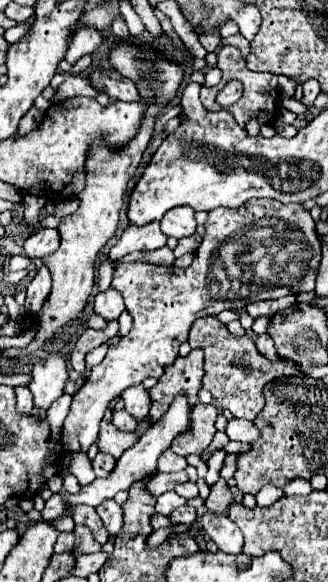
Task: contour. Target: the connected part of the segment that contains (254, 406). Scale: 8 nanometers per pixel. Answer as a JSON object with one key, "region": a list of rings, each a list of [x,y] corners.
{"region":[[[215,316],[199,318],[189,330],[191,348],[201,348],[205,352],[205,376],[203,388],[213,394],[213,400],[219,408],[227,408],[233,418],[255,420],[263,410],[263,386],[281,376],[297,376],[295,364],[291,362],[271,362],[255,350],[255,342],[249,336],[233,336],[227,332]]]}

